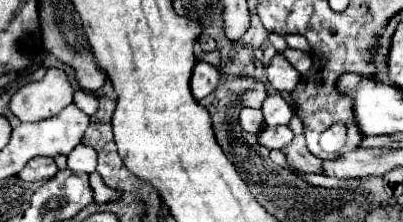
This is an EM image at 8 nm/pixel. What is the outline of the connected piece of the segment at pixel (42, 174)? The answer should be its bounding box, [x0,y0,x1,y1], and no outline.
[19,158,57,182]

